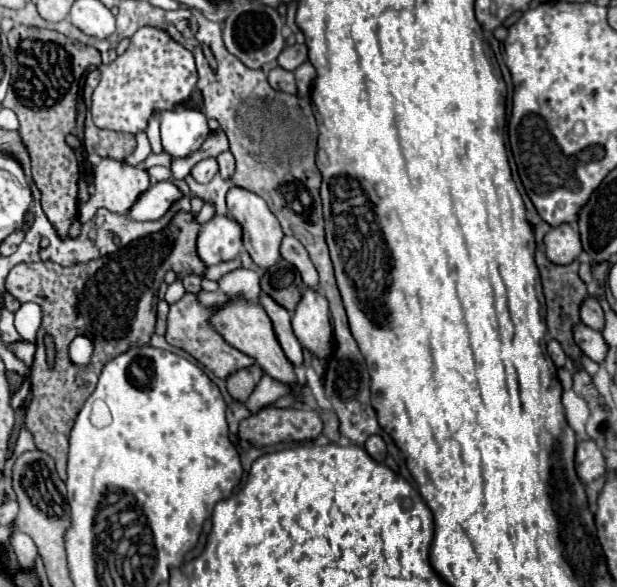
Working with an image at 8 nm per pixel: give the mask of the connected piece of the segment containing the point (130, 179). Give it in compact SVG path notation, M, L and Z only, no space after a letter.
M100 157L96 167L94 167L94 187L96 187L96 195L90 197L88 203L84 203L79 207L78 219L82 224L92 220L92 217L100 208L106 208L108 211L114 211L114 213L128 213L128 209L138 199L138 195L144 193L150 187L150 179L148 179L146 169L134 167L126 161Z

